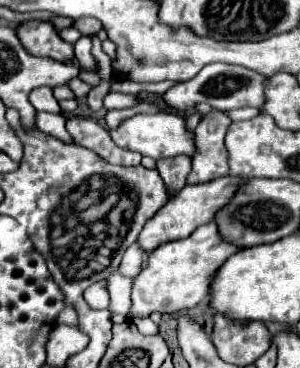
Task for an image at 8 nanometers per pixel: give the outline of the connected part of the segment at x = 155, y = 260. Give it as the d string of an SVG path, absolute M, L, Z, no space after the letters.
M214 223L198 227L186 239L156 247L146 259L144 271L132 283L132 307L128 311L128 319L144 319L154 311L164 315L196 307L208 297L212 273L236 251L238 247L230 247L230 243L222 243L222 239L218 239L218 227L214 227Z

